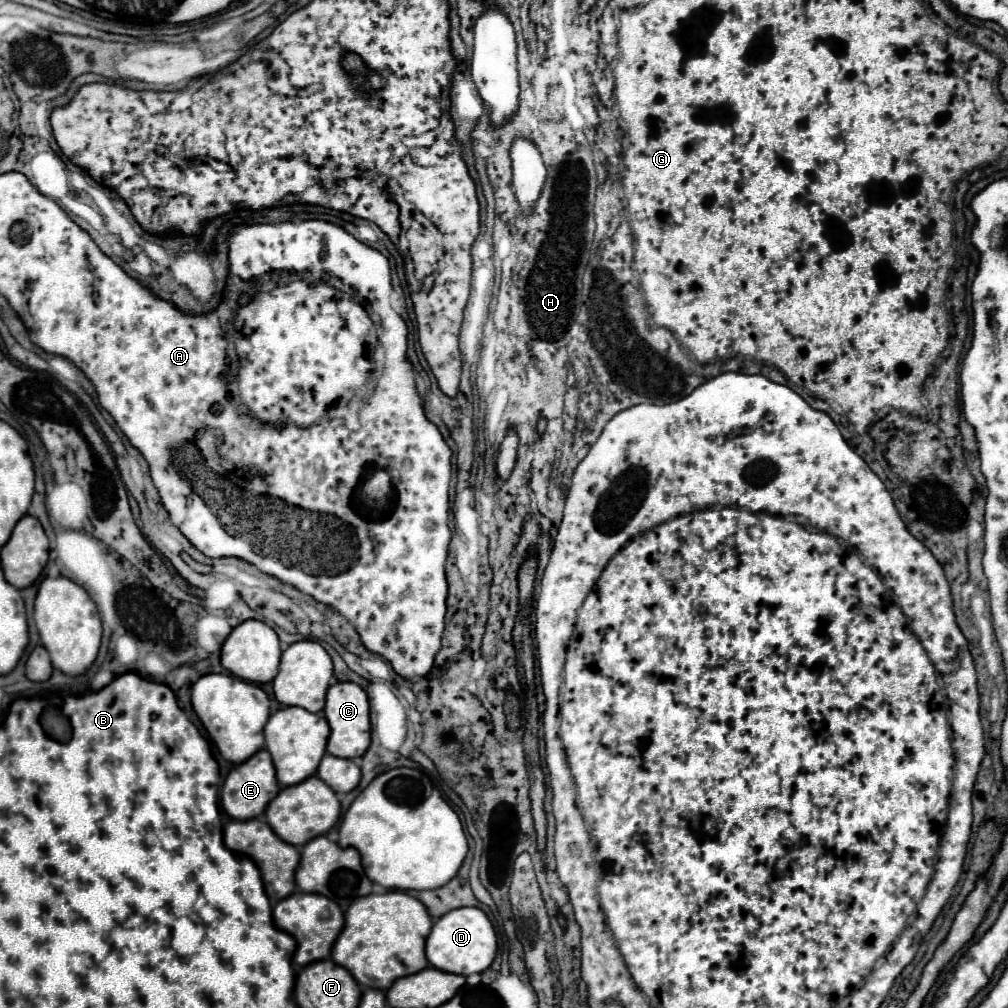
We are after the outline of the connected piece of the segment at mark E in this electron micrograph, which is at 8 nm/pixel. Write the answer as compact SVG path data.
M259 750L249 760L235 766L227 774L223 790L221 790L221 806L235 820L237 818L257 818L259 814L263 814L265 806L277 796L279 790L281 790L281 786L275 778L275 768L273 768L271 754L267 750Z

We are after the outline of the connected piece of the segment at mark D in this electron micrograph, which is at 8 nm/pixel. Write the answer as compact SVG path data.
M457 908L441 916L425 942L425 956L429 964L437 970L469 976L473 972L483 972L491 966L497 954L497 936L491 920L479 908Z

